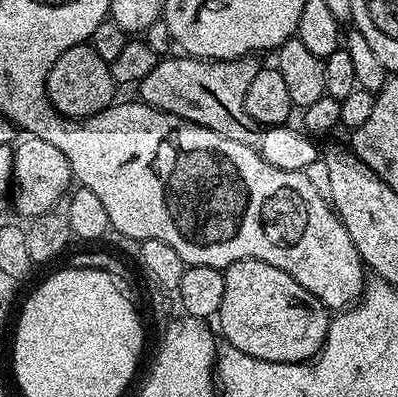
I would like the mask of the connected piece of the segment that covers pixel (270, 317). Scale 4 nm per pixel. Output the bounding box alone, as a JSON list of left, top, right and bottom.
[218,260,329,364]

